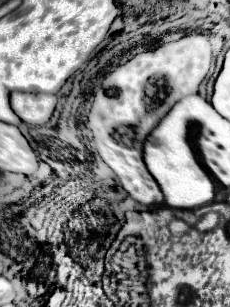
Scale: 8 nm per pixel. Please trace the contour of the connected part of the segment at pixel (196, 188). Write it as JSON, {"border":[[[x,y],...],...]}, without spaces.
{"border":[[[172,109],[144,143],[144,163],[164,195],[164,205],[174,209],[196,209],[214,199],[214,181],[198,163],[198,157],[188,141],[188,127],[190,119],[182,111]]]}

